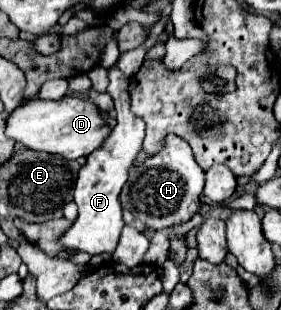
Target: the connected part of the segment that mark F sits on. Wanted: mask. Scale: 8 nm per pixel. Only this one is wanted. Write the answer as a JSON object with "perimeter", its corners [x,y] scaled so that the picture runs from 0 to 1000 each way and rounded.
{"perimeter":[[[399,216],[384,229],[391,274],[384,300],[406,319],[406,352],[413,352],[413,410],[399,416],[399,435],[370,455],[370,468],[313,500],[299,539],[278,558],[270,603],[263,603],[263,655],[278,661],[278,706],[263,726],[221,758],[221,790],[306,810],[320,823],[349,816],[399,816],[420,790],[427,745],[441,732],[434,706],[434,661],[427,661],[427,616],[441,590],[456,584],[456,552],[477,539],[477,519],[491,494],[505,487],[505,455],[512,455],[512,390],[463,358],[463,306],[456,306],[456,248],[420,223]]]}

